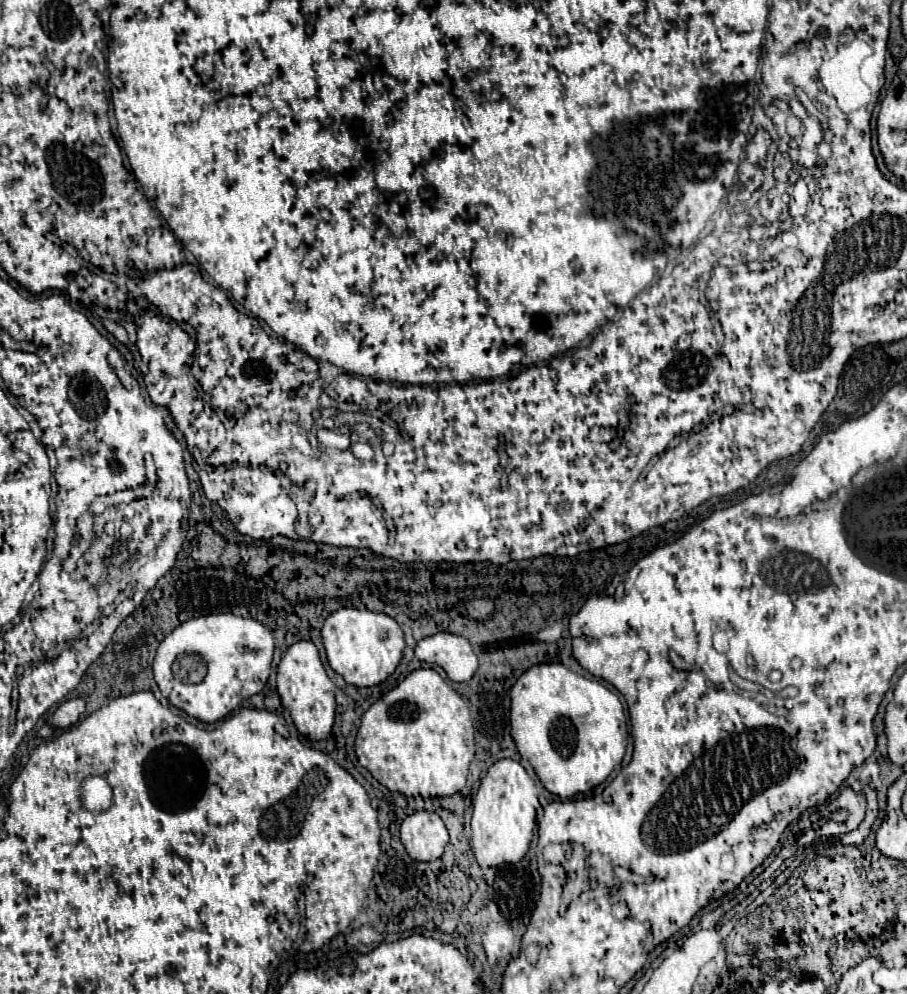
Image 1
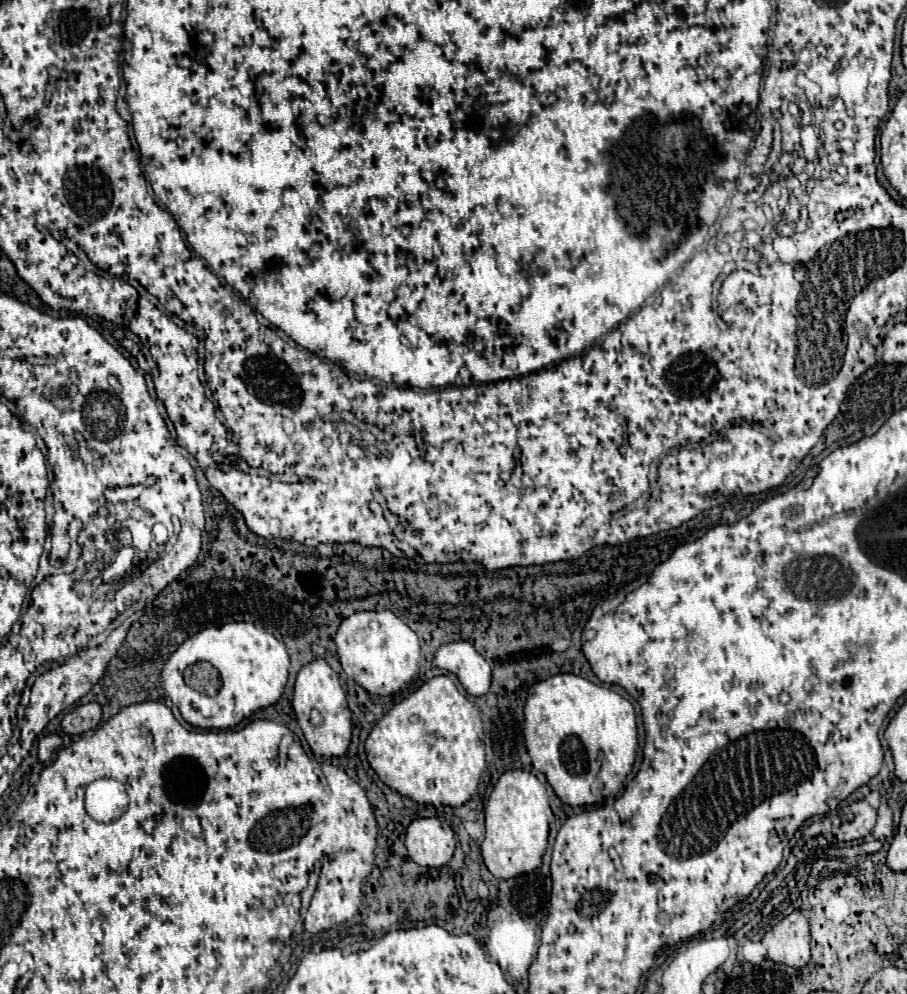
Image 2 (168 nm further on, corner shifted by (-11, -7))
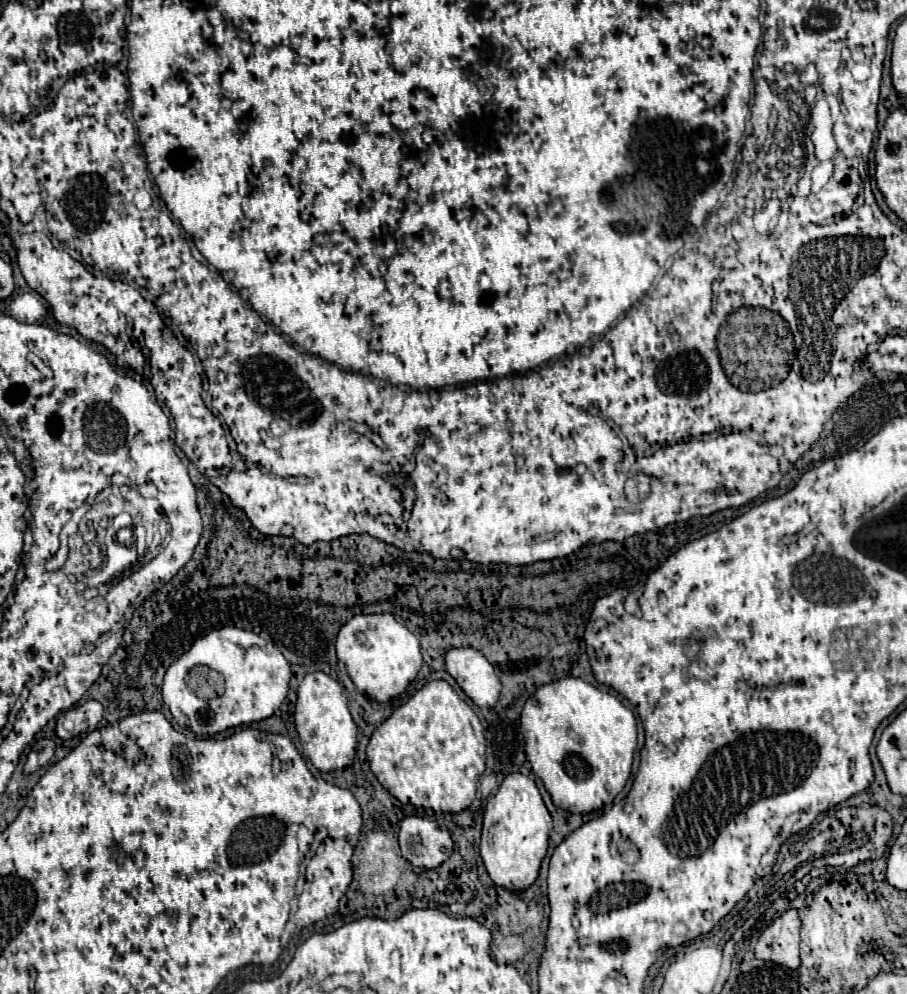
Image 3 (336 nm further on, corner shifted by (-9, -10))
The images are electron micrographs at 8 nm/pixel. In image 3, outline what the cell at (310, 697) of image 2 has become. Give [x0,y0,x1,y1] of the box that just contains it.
[294,672,356,772]

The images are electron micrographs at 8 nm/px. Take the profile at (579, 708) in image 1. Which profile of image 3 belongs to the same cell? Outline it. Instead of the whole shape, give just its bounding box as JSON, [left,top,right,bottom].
[522,678,636,814]

